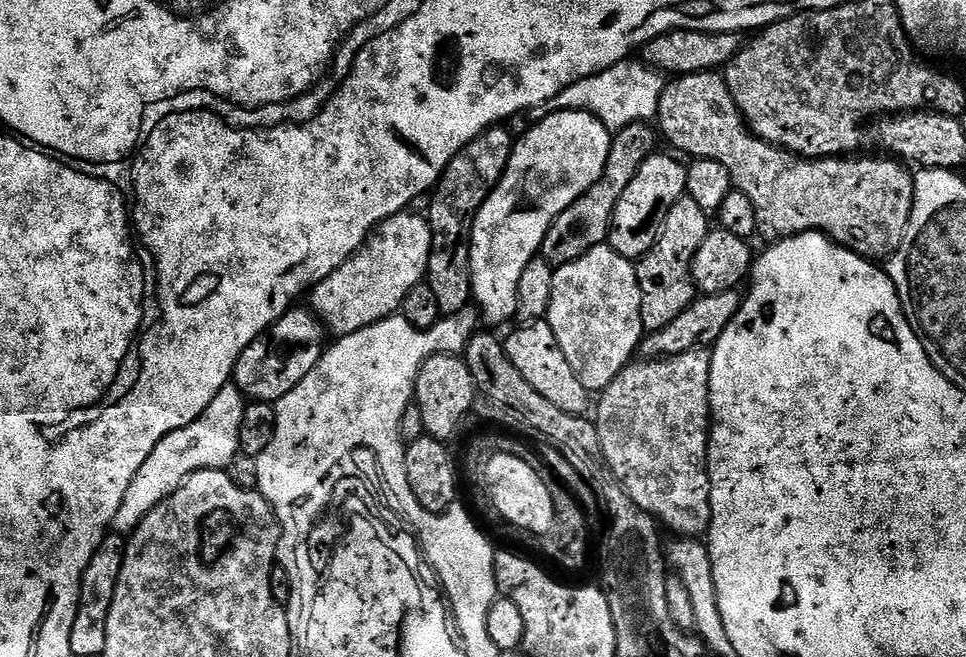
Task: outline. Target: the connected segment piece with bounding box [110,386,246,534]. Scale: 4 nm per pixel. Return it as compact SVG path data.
M229 386L221 390L202 410L202 414L190 426L182 426L170 434L166 434L154 446L150 458L142 462L142 468L124 494L124 500L117 508L112 518L111 531L130 534L176 487L190 474L207 468L227 469L236 459L240 449L240 426L244 417L246 398L241 395L239 388Z

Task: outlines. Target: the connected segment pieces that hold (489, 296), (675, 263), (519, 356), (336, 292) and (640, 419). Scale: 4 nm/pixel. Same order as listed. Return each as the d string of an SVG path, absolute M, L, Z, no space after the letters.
M555 112L542 122L531 125L528 133L513 143L504 173L470 221L472 245L469 248L467 245L466 248L466 276L470 281L471 299L483 323L485 320L488 324L504 324L511 316L517 315L518 278L522 278L522 270L526 270L531 260L537 259L542 242L546 238L546 230L550 230L552 221L558 218L558 214L578 202L578 198L582 198L586 190L596 188L601 183L605 158L611 145L612 136L609 129L595 117L582 112Z
M687 198L674 202L674 206L664 217L663 235L642 260L643 279L639 281L640 318L644 323L645 333L662 330L671 320L678 318L683 308L692 303L694 285L690 269L698 246L702 246L702 242L708 237L710 231L708 220L709 217L702 209L693 200Z
M528 322L517 332L512 332L503 341L505 354L508 356L510 363L513 364L515 370L521 375L522 381L532 387L537 392L541 400L548 400L550 404L565 410L580 410L586 399L584 387L578 382L576 375L570 370L570 366L566 362L566 358L562 354L562 350L556 345L554 334L550 330L547 322Z
M405 210L383 220L349 260L311 289L311 311L333 337L349 336L399 313L406 294L425 279L432 235L427 219L410 213Z
M697 350L687 352L681 356L665 356L658 360L641 359L637 362L629 363L627 368L621 370L618 378L610 382L610 386L599 393L596 404L596 416L594 423L598 438L600 439L600 456L608 463L608 468L612 471L611 479L620 485L620 488L628 495L633 503L640 508L643 515L651 517L653 521L665 524L670 531L676 532L680 538L696 538L708 527L708 469L706 461L708 458L708 430L710 427L710 413L708 410L708 375L712 365L711 355L707 351Z

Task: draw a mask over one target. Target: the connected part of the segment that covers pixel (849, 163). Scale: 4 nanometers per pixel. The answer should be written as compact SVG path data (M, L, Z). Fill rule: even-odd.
M715 71L711 72L699 72L698 74L690 74L689 76L677 76L671 82L665 83L664 89L662 90L662 94L660 95L660 101L657 104L656 110L656 118L654 121L655 127L658 129L660 127L660 132L662 135L665 136L666 139L669 140L670 143L673 144L674 147L677 148L680 152L685 152L688 155L688 158L695 158L697 160L712 160L714 163L717 163L718 166L724 168L728 171L728 179L730 181L731 187L735 189L737 192L741 192L742 194L746 194L746 198L750 198L750 202L754 206L754 214L756 215L756 236L762 238L765 236L765 241L768 242L775 242L778 240L785 240L787 236L797 236L798 234L802 234L803 232L819 232L821 236L832 240L833 243L840 245L841 248L848 248L851 252L856 252L857 255L863 256L864 259L870 260L873 262L880 262L883 261L885 258L891 257L892 253L896 251L896 248L902 242L902 238L904 237L904 231L906 230L906 226L908 225L908 218L910 216L910 210L912 209L912 185L914 183L914 176L911 171L901 161L895 158L884 158L888 160L852 160L856 158L829 158L827 160L806 160L803 158L797 158L783 150L777 150L775 147L769 146L755 138L751 135L743 134L742 130L744 131L742 122L742 118L738 112L735 110L735 105L732 102L732 96L728 93L728 85L725 84L723 75L717 74Z

